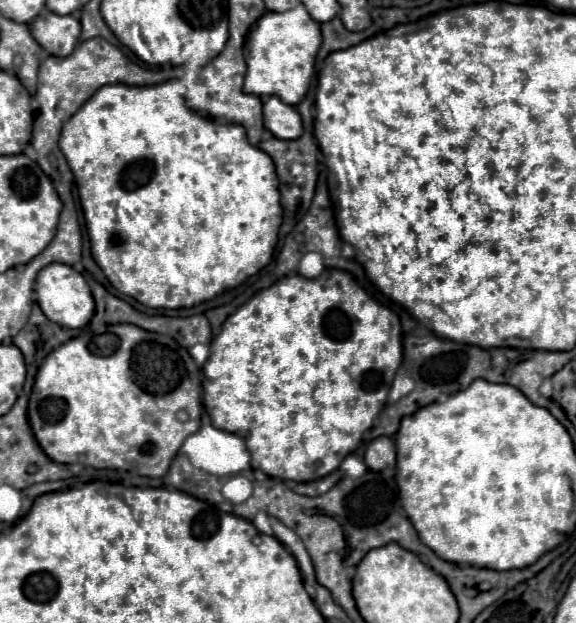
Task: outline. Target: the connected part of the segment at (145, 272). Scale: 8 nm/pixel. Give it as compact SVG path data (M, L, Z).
M169 80L157 86L127 86L127 84L111 84L97 90L65 124L59 140L59 148L65 154L71 172L75 174L75 182L79 188L79 198L87 222L87 232L91 240L91 252L99 268L105 272L113 288L135 298L137 302L149 308L191 308L213 296L243 284L249 276L257 274L263 266L267 266L273 258L273 250L277 244L277 232L281 224L281 206L279 206L279 188L273 160L259 148L247 142L243 126L215 122L211 118L199 116L193 112L183 96L177 90L177 82Z

